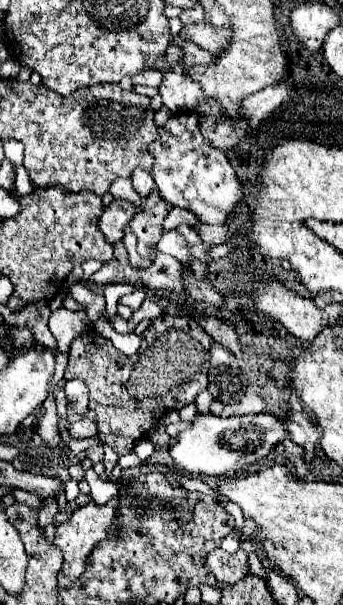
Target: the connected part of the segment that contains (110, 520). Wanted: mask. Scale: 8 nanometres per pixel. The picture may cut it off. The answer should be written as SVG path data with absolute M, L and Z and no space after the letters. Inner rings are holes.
M111 498L107 504L103 506L97 506L93 502L77 508L69 520L65 520L63 524L57 526L57 534L53 538L53 544L63 552L63 574L73 582L77 580L77 576L83 574L85 570L85 564L87 564L87 558L91 554L91 550L105 538L113 536L113 532L117 532L117 504L119 504L119 498Z

